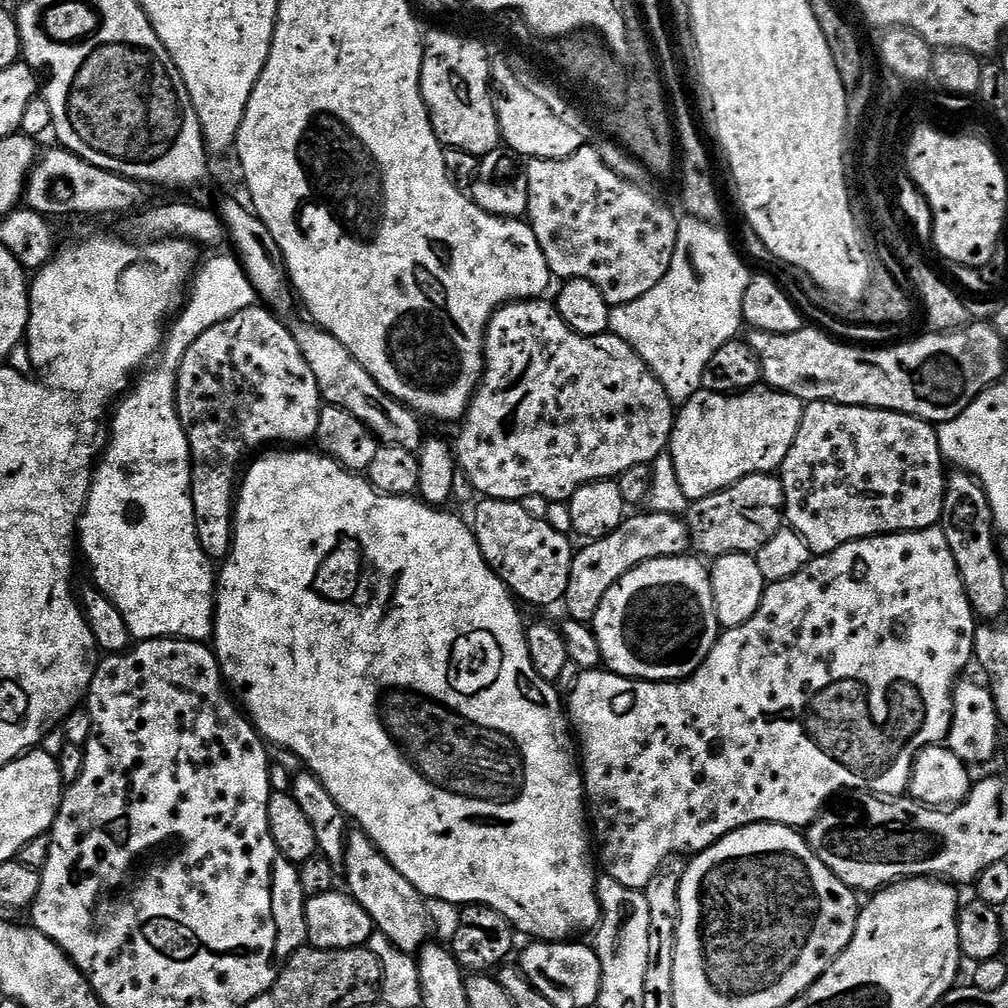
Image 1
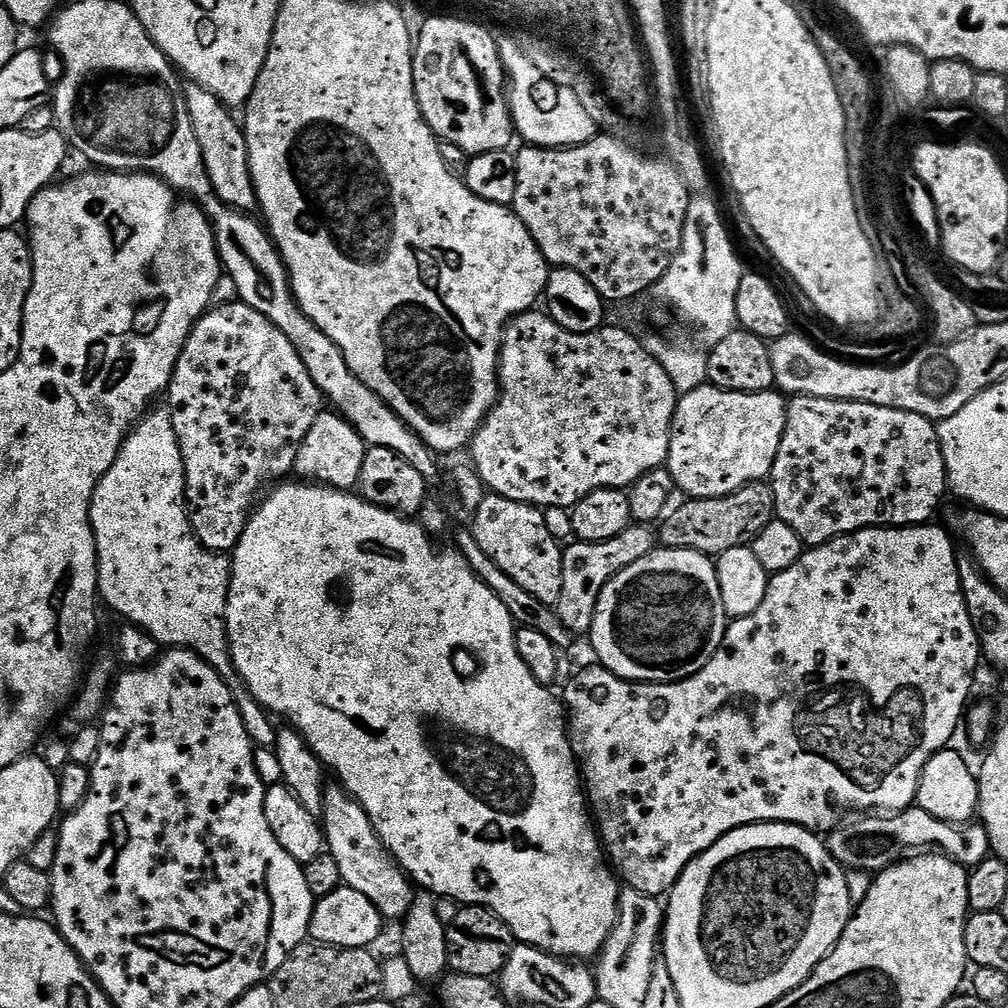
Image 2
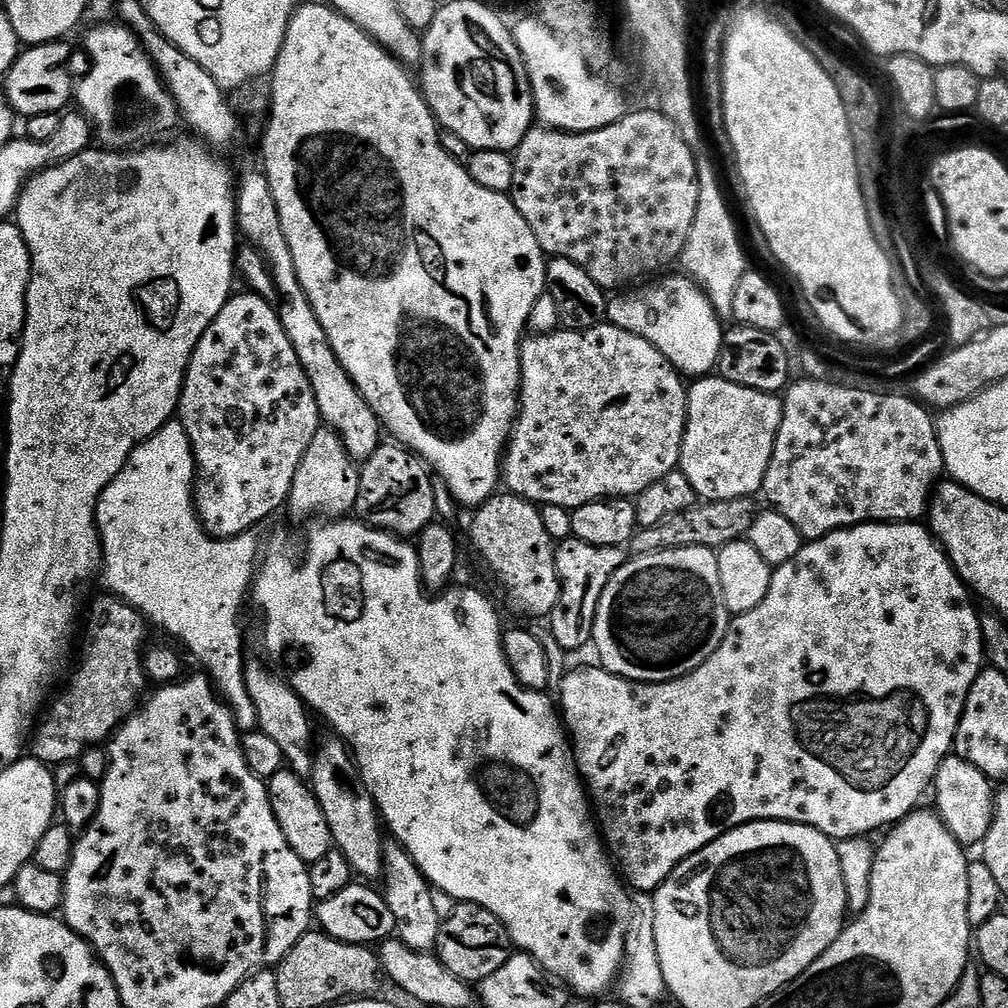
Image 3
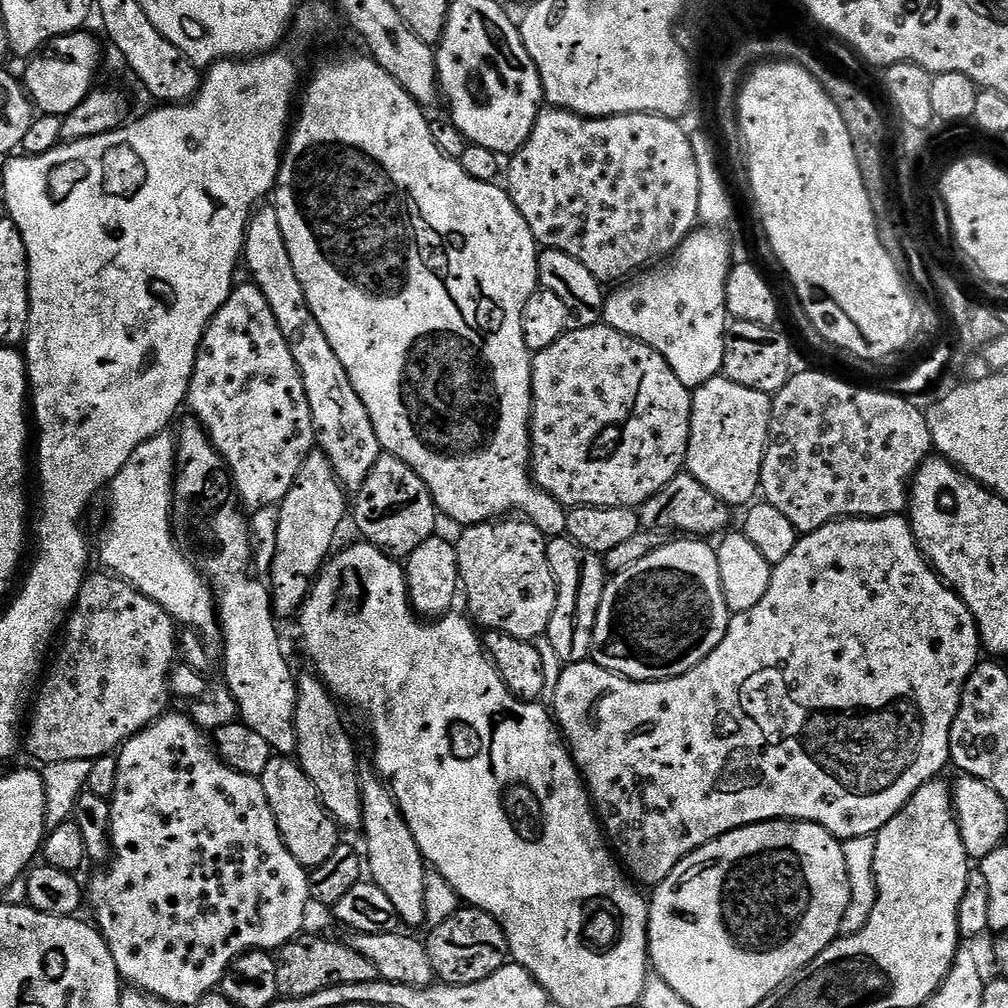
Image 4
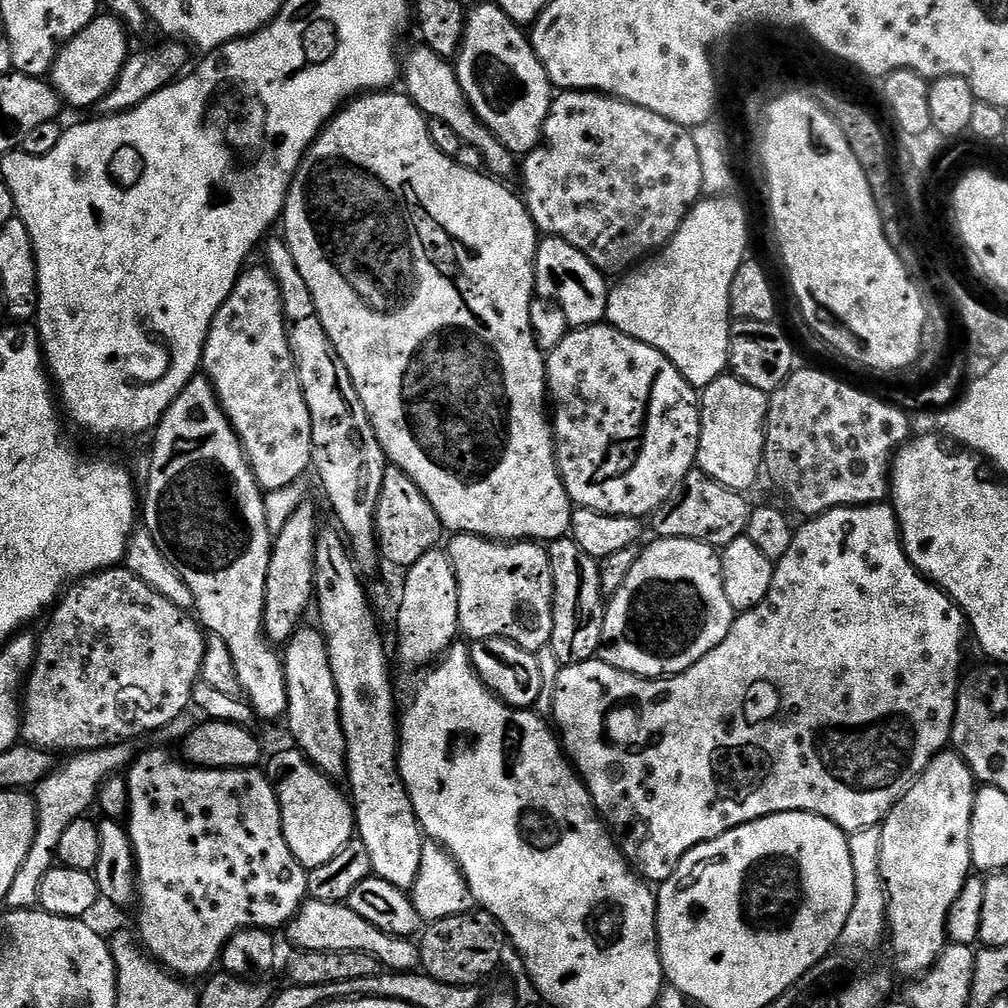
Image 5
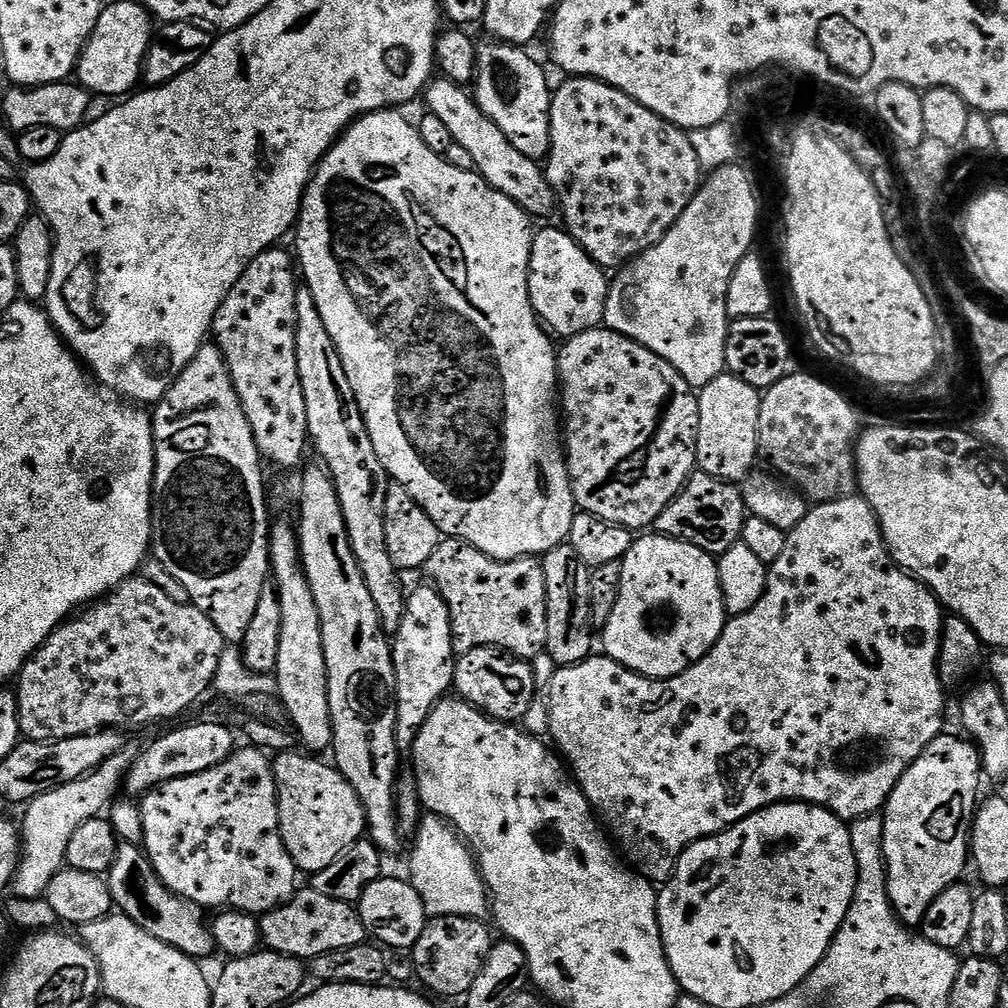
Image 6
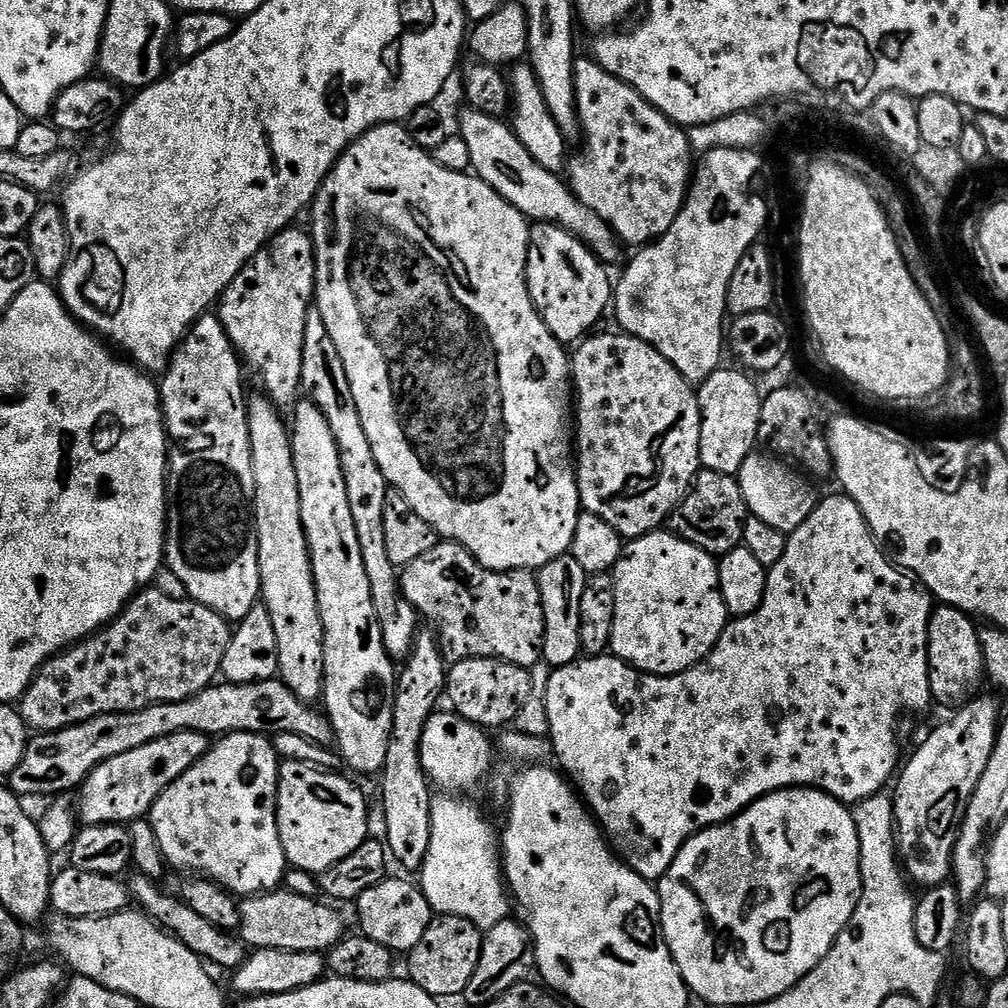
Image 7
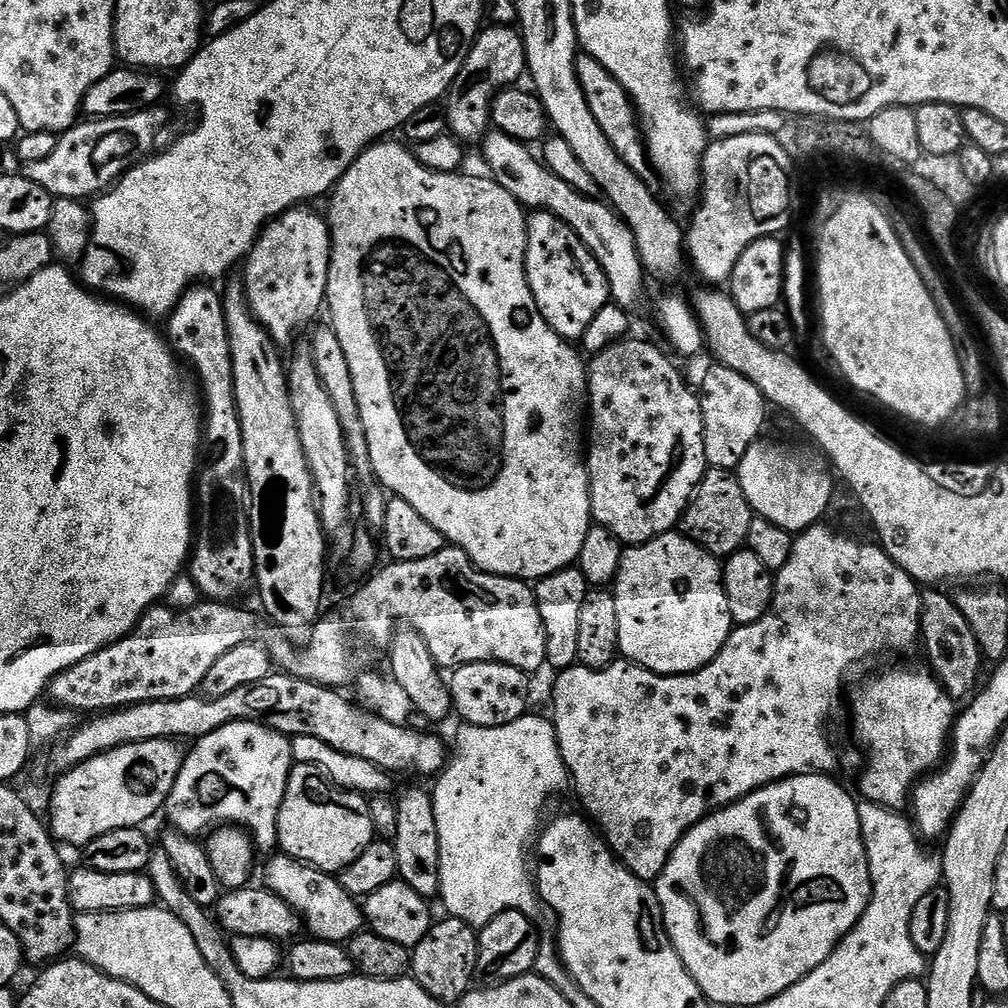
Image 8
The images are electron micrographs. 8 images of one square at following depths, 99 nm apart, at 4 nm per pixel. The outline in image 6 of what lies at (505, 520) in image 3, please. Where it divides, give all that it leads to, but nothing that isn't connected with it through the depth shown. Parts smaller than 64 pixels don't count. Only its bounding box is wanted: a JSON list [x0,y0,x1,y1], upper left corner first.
[426,538,548,662]

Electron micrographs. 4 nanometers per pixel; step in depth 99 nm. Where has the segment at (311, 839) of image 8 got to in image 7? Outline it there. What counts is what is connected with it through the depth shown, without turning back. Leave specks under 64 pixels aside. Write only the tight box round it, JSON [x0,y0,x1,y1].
[276,760,370,874]

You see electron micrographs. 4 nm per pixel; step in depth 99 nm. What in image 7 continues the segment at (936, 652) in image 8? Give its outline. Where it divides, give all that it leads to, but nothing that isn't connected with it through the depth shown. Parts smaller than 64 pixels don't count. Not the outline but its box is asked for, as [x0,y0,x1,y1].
[927,605,984,710]

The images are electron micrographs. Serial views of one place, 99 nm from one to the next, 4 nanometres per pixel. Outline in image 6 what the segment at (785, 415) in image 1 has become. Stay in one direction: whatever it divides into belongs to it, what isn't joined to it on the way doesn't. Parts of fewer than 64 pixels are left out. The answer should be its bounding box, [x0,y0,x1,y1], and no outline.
[696,374,761,480]

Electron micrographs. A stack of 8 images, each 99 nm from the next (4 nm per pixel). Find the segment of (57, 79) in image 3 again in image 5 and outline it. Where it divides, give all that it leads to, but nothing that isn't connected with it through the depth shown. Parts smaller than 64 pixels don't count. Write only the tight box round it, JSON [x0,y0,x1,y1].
[50,14,129,108]

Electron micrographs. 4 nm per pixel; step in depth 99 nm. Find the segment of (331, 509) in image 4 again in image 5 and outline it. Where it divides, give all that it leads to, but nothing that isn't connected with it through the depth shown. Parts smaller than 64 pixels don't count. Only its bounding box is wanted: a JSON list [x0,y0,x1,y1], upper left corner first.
[264,504,316,646]

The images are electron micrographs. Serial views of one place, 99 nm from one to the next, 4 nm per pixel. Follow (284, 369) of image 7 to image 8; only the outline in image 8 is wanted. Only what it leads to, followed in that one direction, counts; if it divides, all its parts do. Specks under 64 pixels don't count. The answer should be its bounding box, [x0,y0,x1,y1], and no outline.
[243,206,332,346]

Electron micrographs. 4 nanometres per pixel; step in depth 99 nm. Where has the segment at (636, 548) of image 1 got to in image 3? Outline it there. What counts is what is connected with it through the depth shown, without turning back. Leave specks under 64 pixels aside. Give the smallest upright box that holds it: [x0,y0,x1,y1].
[550,538,624,652]

